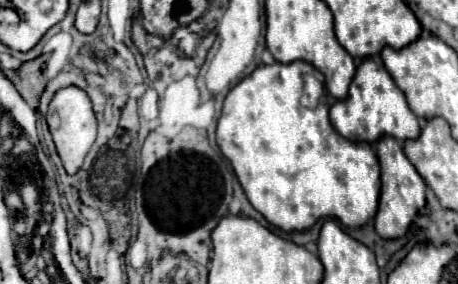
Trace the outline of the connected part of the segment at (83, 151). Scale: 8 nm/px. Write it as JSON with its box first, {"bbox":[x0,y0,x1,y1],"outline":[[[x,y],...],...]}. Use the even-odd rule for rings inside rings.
{"bbox":[47,86,97,174],"outline":[[[65,86],[65,88],[57,90],[49,104],[47,124],[49,124],[53,142],[57,146],[57,152],[61,156],[61,162],[63,162],[67,174],[75,174],[81,168],[81,164],[97,136],[97,120],[91,110],[91,100],[89,100],[87,92],[77,86]]]}

